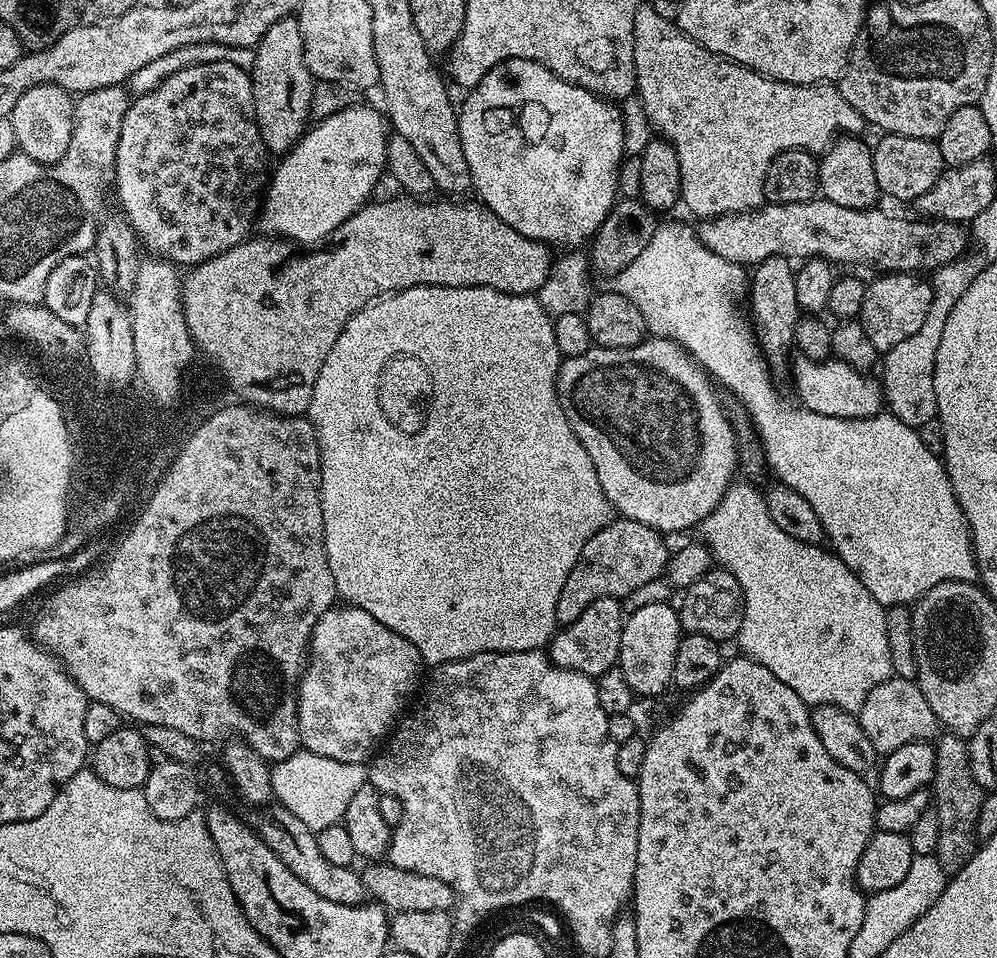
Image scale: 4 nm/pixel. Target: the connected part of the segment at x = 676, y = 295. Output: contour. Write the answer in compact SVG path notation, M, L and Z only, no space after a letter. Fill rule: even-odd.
M672 220L669 224L664 224L664 222L657 223L653 237L650 238L650 242L646 243L646 248L624 270L618 270L617 273L607 277L606 288L607 291L614 294L622 294L622 298L630 298L630 302L634 302L634 306L638 306L638 310L642 310L647 331L653 337L671 337L680 347L686 349L689 356L705 372L711 374L717 381L720 379L736 395L735 399L744 405L744 409L748 411L752 421L752 427L756 430L758 443L764 454L766 468L769 468L777 476L775 479L779 483L786 485L787 488L794 490L798 494L802 494L802 498L806 498L806 502L810 502L810 506L814 506L814 514L818 514L818 522L822 522L827 543L832 543L829 544L831 551L835 552L839 556L840 561L858 577L862 582L862 586L866 586L866 590L870 590L870 594L879 604L885 606L912 606L915 605L920 597L926 594L926 590L934 590L934 586L938 586L942 582L950 582L951 580L972 582L977 579L978 569L976 567L976 552L972 548L972 532L968 529L964 512L960 508L958 498L952 489L948 470L944 467L943 459L937 453L935 456L932 453L935 451L926 442L922 442L917 429L906 426L906 422L902 422L897 416L891 414L854 418L853 420L850 418L830 418L826 414L814 414L808 411L807 408L797 406L795 403L793 403L794 405L787 404L776 393L776 388L772 385L774 380L770 375L770 369L754 339L753 333L750 331L749 325L747 323L744 325L740 321L739 314L732 309L732 299L735 296L743 297L746 292L745 265L735 264L718 254L714 254L700 241L697 229L693 225L691 228L690 225L683 224L680 220Z

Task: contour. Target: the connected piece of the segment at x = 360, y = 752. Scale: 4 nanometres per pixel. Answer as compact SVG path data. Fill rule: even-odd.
M351 606L326 609L312 630L306 667L296 693L296 718L301 745L309 752L337 759L338 762L364 764L391 733L406 705L413 699L422 680L420 668L422 661L414 645L402 638L402 634L394 634L390 626L382 626L374 614L366 614L366 610Z

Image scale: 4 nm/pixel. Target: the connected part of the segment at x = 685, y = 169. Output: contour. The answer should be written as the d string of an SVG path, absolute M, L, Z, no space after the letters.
M642 2L634 14L634 70L636 71L636 91L635 95L640 96L640 104L644 107L644 116L657 128L659 135L665 140L669 140L678 154L678 166L682 170L682 190L680 198L683 207L688 207L696 215L696 218L707 218L709 216L725 216L731 212L750 212L753 208L760 207L765 203L764 183L766 174L770 170L770 162L778 158L786 150L806 150L813 154L823 153L832 147L834 141L841 134L860 134L866 128L866 122L842 98L839 87L835 83L825 82L822 84L787 84L781 80L773 80L770 76L764 76L761 72L755 72L753 68L747 68L741 64L735 64L732 60L727 60L724 56L714 54L706 50L694 38L690 38L680 29L680 25L662 18L658 10L654 10L648 3Z

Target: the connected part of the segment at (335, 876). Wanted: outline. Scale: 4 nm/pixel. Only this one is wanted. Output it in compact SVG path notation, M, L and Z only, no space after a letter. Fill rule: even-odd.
M277 802L257 807L253 812L256 813L250 817L252 829L260 835L262 842L266 842L266 846L270 846L270 850L274 850L282 866L286 866L294 878L302 878L302 882L306 882L314 894L327 898L329 902L365 903L366 893L360 872L355 867L334 866L334 862L326 862L326 858L322 858L322 850L318 850L316 832L309 829L305 822Z

